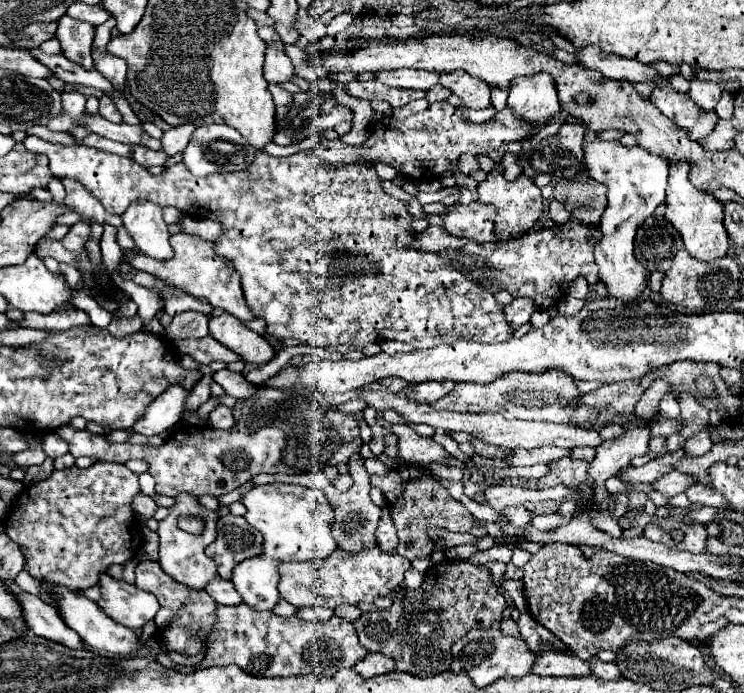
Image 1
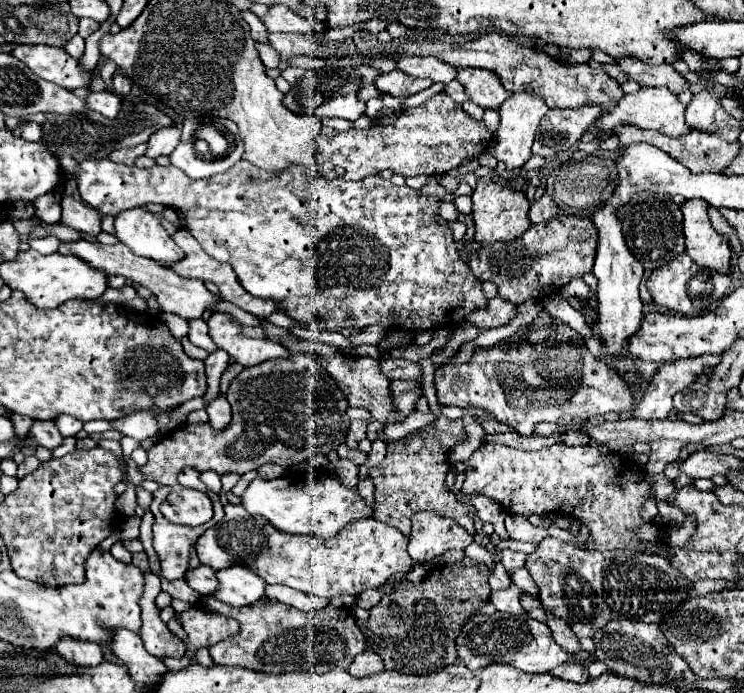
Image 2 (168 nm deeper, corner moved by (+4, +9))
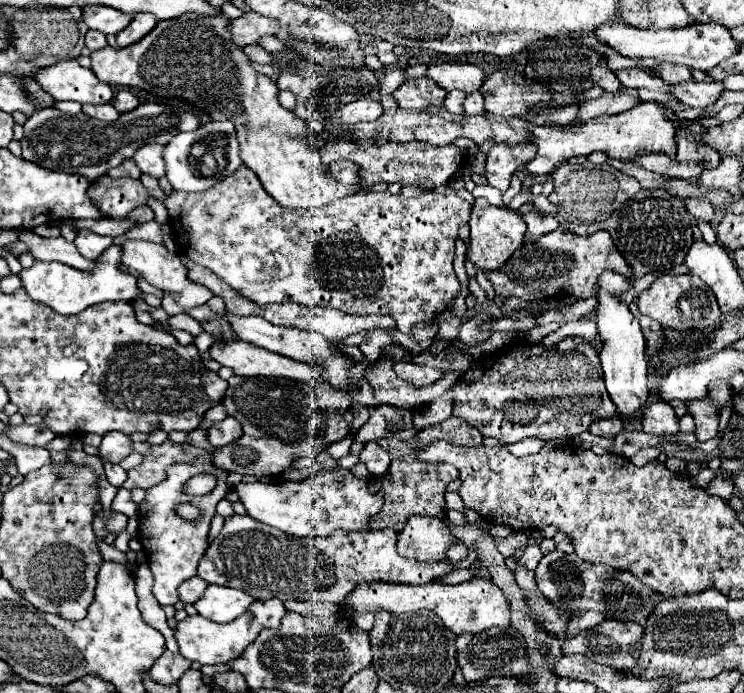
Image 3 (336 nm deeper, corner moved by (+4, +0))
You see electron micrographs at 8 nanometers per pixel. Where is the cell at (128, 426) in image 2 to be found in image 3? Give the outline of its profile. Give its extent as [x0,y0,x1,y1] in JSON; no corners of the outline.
[99,431,131,463]

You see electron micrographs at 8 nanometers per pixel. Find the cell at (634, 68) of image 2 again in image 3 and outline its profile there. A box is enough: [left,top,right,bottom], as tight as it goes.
[671,81,725,107]

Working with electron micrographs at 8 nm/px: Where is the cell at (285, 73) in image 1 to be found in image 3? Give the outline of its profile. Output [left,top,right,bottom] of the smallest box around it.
[243,45,273,65]

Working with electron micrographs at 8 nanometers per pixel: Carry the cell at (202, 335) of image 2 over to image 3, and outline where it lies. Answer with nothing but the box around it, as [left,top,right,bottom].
[167,313,201,335]

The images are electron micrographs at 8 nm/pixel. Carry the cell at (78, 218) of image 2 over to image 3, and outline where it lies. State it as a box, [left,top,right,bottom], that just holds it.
[75,229,113,259]

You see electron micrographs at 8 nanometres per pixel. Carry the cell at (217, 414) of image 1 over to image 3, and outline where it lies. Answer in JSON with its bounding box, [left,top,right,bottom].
[209,417,243,447]

